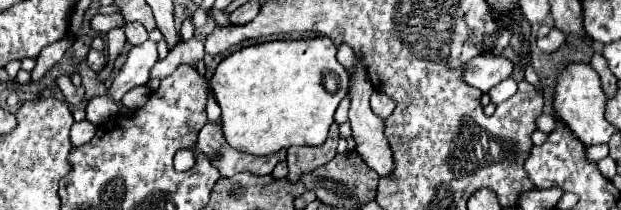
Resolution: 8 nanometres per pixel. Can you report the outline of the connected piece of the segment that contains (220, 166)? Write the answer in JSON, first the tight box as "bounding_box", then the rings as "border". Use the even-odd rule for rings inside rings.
{"bounding_box":[197,120,287,178],"border":[[[219,120],[215,124],[203,126],[197,138],[197,152],[203,152],[223,178],[231,178],[239,172],[251,172],[257,176],[271,174],[275,164],[287,158],[287,149],[282,149],[273,155],[254,156],[231,148],[227,140],[223,140]]]}

